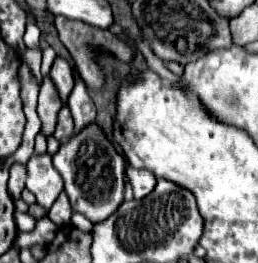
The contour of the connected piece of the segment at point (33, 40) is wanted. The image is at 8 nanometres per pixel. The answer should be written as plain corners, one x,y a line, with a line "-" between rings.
29,22
27,24
27,32
25,32
25,46
27,48
37,48
37,50
41,50
41,44
39,44
39,38
41,38
41,32
39,32
39,28
33,24
33,22

